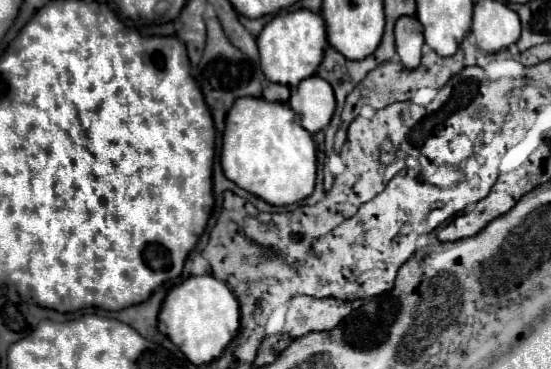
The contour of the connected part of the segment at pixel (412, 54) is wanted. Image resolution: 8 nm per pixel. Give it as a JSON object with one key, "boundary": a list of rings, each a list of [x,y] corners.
{"boundary":[[[415,16],[399,18],[395,24],[395,46],[401,64],[407,68],[417,68],[423,50],[423,26]]]}

